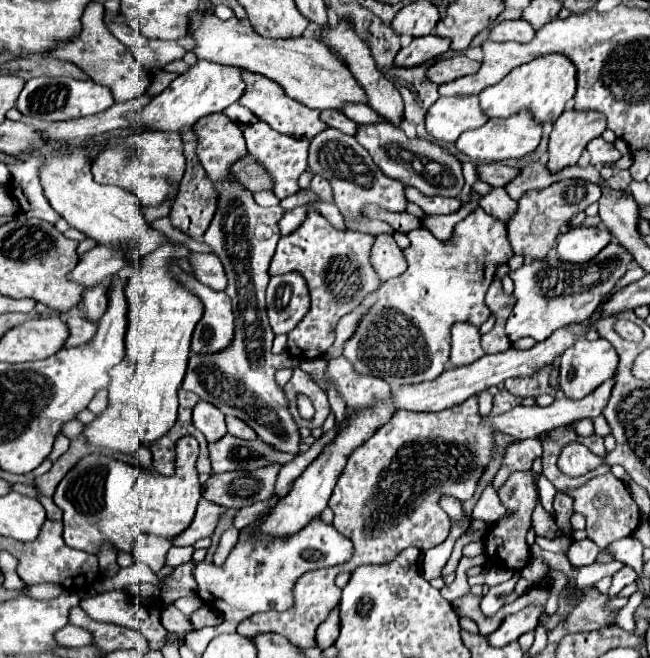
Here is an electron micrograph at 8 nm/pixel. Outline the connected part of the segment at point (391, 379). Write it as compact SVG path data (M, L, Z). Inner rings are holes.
M480 206L456 224L454 236L446 244L438 242L426 228L416 228L408 232L408 238L412 240L412 246L404 250L408 270L398 278L384 282L376 290L378 302L366 312L356 334L344 346L344 358L348 358L358 372L378 376L386 380L392 388L416 384L422 380L434 380L444 372L450 356L452 324L468 322L479 328L488 320L491 312L484 302L484 296L488 292L490 282L494 280L496 266L500 262L508 262L508 258L514 254L508 244L506 224L494 216L488 216Z

